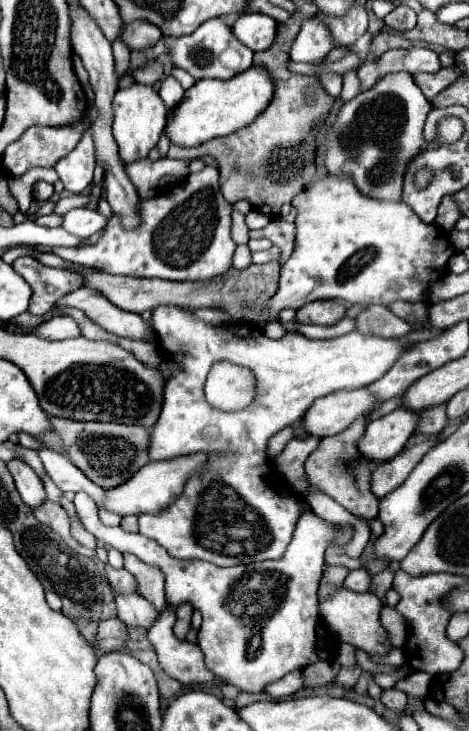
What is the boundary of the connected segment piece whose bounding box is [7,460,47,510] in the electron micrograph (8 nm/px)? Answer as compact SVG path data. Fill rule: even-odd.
M9 460L7 462L7 470L11 472L13 480L15 480L15 486L23 498L23 502L29 506L29 508L37 508L41 506L45 500L47 500L47 494L45 494L45 488L43 488L43 482L41 478L33 472L33 468L21 460Z

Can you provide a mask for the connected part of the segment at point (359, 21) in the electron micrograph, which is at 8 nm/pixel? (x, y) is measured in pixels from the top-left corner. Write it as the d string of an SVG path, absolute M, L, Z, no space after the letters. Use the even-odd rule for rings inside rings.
M353 6L349 10L349 14L343 16L343 18L329 18L329 16L321 14L321 12L317 16L321 20L325 20L325 24L329 26L333 38L341 46L351 46L367 30L367 12L365 12L363 6Z

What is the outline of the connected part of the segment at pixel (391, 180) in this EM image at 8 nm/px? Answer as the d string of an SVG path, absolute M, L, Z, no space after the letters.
M409 72L383 76L373 88L349 100L327 134L325 166L333 176L347 176L357 190L377 200L401 200L407 164L431 144L423 138L423 126L431 102L423 96Z

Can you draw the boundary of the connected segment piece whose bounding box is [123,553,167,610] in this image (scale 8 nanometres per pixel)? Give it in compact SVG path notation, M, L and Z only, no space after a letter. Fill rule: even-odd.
M124 553L123 559L124 568L127 568L127 570L137 578L143 598L147 598L157 610L165 610L165 608L167 608L165 590L163 590L165 580L163 580L161 570L155 568L155 566L145 564L145 562L142 562L131 553Z

